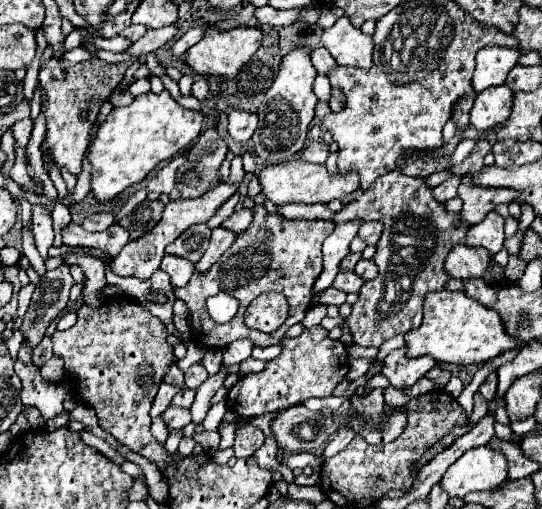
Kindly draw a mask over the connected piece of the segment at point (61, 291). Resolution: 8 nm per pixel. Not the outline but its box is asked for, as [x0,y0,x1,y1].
[20,264,74,350]

